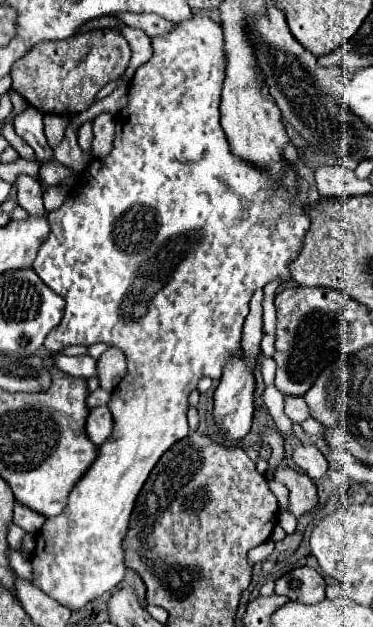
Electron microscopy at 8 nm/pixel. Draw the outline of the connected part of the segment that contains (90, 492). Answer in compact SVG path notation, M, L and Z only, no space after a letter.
M193 16L191 20L177 24L173 32L167 36L157 36L151 40L153 44L153 56L149 62L137 68L131 86L129 86L129 104L115 114L117 122L117 134L113 142L113 152L105 160L91 160L87 170L81 172L77 186L69 192L65 204L47 214L47 220L51 220L51 236L41 244L39 254L33 262L33 270L37 276L59 296L63 296L65 304L65 316L57 328L53 328L47 334L45 348L53 354L59 354L67 346L91 346L97 342L107 342L111 346L117 346L125 352L127 356L127 374L119 382L119 386L113 392L113 398L109 402L109 410L113 412L115 420L115 430L111 438L99 448L99 454L93 462L93 466L87 470L87 474L77 482L75 490L69 496L67 508L55 516L47 518L43 524L41 532L37 532L37 548L35 548L35 558L31 560L33 564L33 584L41 588L47 596L57 600L59 604L67 606L69 610L79 610L87 602L99 598L101 594L113 590L125 574L125 564L123 564L123 538L129 526L129 516L135 504L135 498L139 490L143 488L149 472L157 464L157 460L177 442L183 440L189 434L189 424L187 424L187 396L191 390L195 390L199 378L209 376L209 378L221 378L223 368L227 362L237 358L241 354L241 326L245 316L249 314L249 300L251 294L257 288L263 288L265 284L279 280L281 284L291 280L289 264L299 256L301 246L303 246L303 236L309 228L309 216L303 212L305 206L295 202L297 196L297 162L287 162L287 172L281 176L279 182L275 182L267 172L259 170L257 166L251 166L251 162L245 162L237 158L227 142L227 136L219 124L219 96L221 96L221 86L225 78L225 52L223 52L223 30L219 24L209 20L207 16Z

